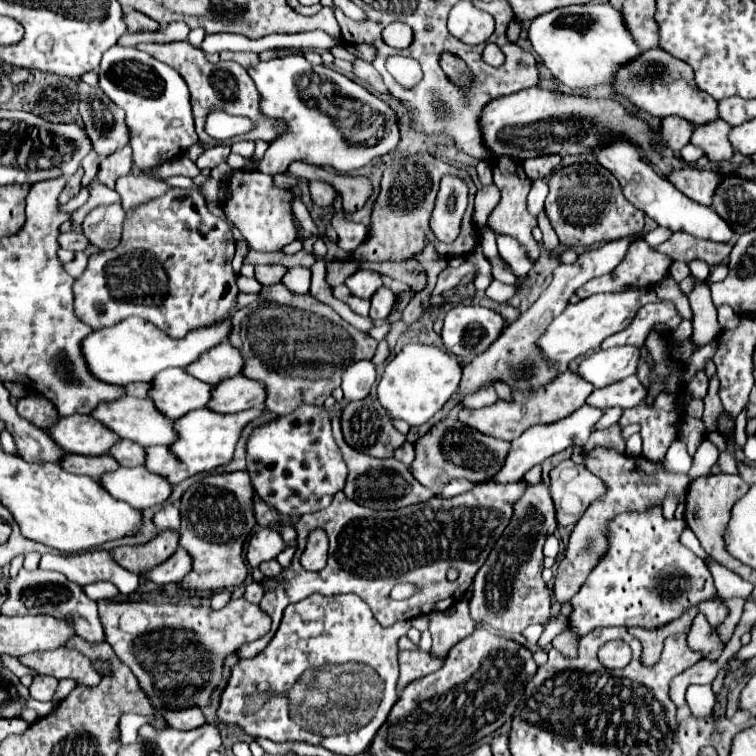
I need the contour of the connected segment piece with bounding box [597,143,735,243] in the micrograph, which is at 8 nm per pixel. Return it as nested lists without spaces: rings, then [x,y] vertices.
[[[611,143],[609,147],[601,147],[599,163],[607,167],[617,181],[621,183],[623,195],[645,215],[649,215],[657,225],[667,227],[671,231],[685,231],[697,239],[709,239],[717,243],[729,243],[733,239],[733,229],[711,209],[699,203],[693,203],[691,199],[685,199],[681,191],[677,191],[665,177],[657,175],[647,163],[639,159],[637,149],[629,147],[629,143]]]

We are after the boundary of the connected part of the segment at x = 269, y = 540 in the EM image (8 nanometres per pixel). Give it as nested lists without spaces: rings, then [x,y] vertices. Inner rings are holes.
[[[259,527],[250,537],[247,547],[247,563],[252,568],[252,576],[256,582],[264,582],[265,576],[258,569],[259,563],[277,559],[277,555],[287,547],[275,527]]]

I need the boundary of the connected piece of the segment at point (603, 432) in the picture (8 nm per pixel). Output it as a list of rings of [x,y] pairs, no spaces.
[[[613,425],[609,429],[597,429],[589,437],[587,447],[593,447],[593,443],[601,443],[605,447],[613,447],[617,451],[625,451],[625,439],[621,435],[621,425]]]

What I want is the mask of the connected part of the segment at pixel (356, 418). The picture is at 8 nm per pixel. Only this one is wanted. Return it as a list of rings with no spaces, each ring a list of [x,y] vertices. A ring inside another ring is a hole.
[[[365,397],[361,401],[351,401],[345,409],[343,409],[343,419],[341,419],[341,429],[343,429],[343,435],[345,435],[345,441],[365,453],[365,455],[371,455],[371,457],[379,457],[379,459],[385,459],[385,457],[393,457],[393,451],[397,447],[401,447],[405,443],[405,435],[399,433],[393,423],[391,423],[391,417],[385,409],[381,409],[379,401],[373,399],[373,397]]]

